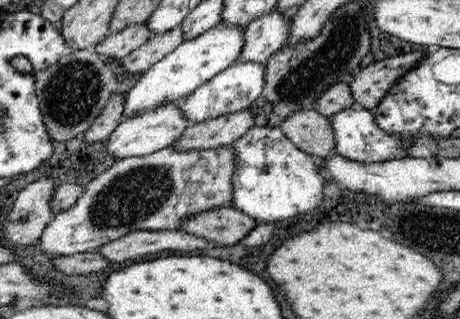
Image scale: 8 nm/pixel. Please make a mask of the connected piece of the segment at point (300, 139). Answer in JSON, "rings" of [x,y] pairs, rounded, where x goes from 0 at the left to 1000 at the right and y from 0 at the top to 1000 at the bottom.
{"rings":[[[683,342],[650,348],[613,379],[609,401],[652,470],[709,495],[726,464],[726,417],[713,376]]]}

